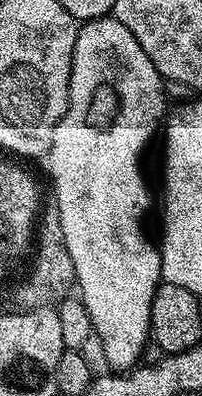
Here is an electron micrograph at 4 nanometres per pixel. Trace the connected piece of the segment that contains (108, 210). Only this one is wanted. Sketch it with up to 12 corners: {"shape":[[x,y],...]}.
{"shape":[[79,26],[44,162],[111,372],[151,342],[162,256],[142,154],[166,87]]}

